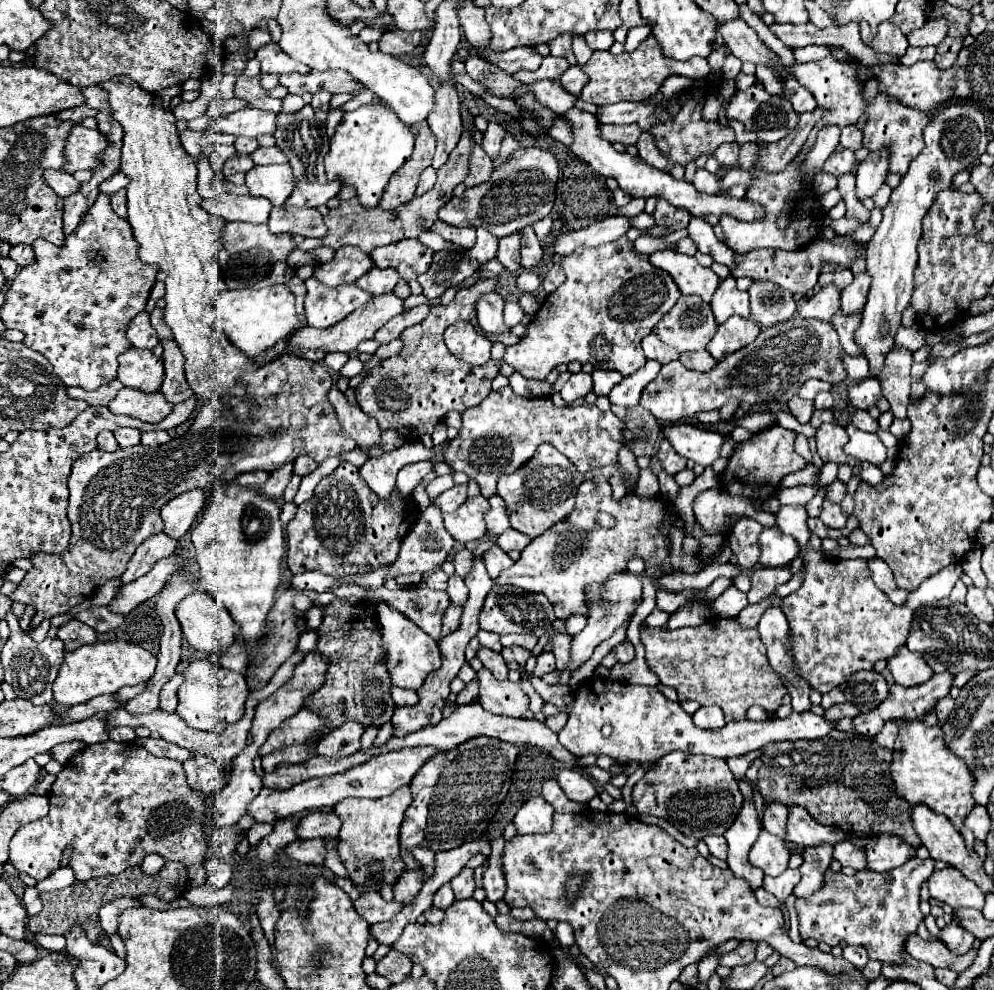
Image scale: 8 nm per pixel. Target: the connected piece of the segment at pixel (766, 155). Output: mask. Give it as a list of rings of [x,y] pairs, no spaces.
[[[817,107],[813,112],[805,112],[799,116],[799,126],[795,128],[795,134],[789,138],[783,138],[775,144],[761,144],[761,156],[757,160],[757,166],[767,172],[781,172],[785,166],[797,156],[801,146],[805,144],[811,128],[819,118],[825,116],[825,110]]]

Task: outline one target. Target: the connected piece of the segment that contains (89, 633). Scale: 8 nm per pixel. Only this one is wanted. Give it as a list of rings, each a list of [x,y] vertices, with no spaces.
[[[69,620],[67,624],[59,626],[57,638],[63,640],[67,652],[73,652],[73,650],[77,650],[77,648],[83,646],[83,644],[97,642],[95,630],[89,628],[87,624],[83,624],[83,622],[79,622],[79,620]]]

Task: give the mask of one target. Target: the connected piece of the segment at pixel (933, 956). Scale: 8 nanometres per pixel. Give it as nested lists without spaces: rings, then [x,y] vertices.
[[[917,934],[909,936],[907,952],[913,958],[917,958],[917,960],[933,966],[933,968],[949,968],[949,970],[955,970],[955,972],[967,970],[973,964],[975,956],[977,956],[977,950],[969,950],[967,954],[957,956],[941,940],[937,940],[937,942],[923,942]]]

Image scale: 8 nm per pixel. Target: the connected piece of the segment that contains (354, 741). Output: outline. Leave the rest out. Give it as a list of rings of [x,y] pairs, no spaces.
[[[353,722],[339,726],[335,732],[327,734],[317,744],[317,754],[323,756],[323,758],[329,758],[329,760],[353,756],[359,750],[359,738],[361,738],[363,730],[365,728],[361,724],[353,724]]]

